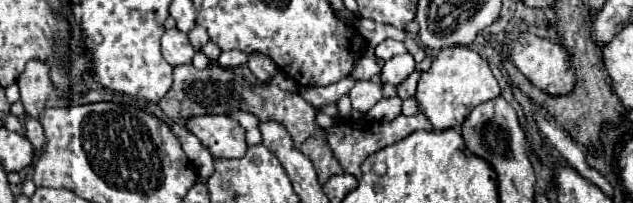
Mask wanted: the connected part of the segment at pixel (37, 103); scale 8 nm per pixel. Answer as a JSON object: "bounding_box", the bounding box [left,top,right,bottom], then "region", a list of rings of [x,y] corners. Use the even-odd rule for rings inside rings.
{"bounding_box":[17,59,53,117],"region":[[[31,59],[25,65],[25,71],[17,79],[21,89],[21,103],[25,105],[25,111],[33,117],[39,117],[45,109],[47,97],[53,89],[53,83],[49,79],[49,65],[39,59]]]}

